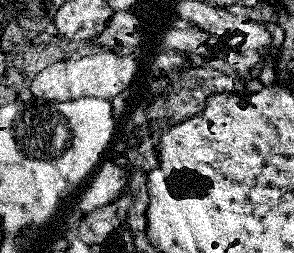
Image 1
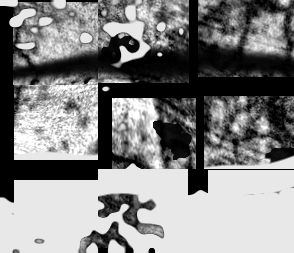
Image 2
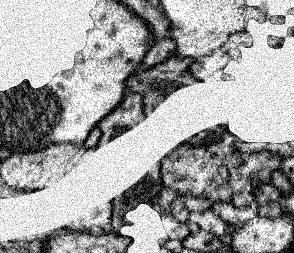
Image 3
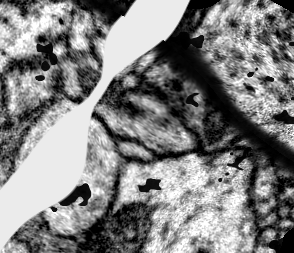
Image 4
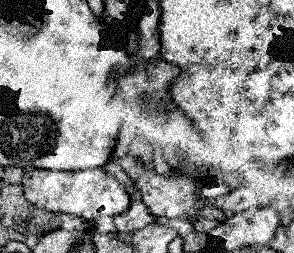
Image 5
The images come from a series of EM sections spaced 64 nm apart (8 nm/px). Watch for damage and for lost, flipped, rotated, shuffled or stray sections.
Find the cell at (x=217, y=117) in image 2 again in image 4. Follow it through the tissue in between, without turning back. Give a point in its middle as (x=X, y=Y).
(x=82, y=19)

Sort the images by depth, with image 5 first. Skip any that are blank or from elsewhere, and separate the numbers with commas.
5, 1, 4, 3, 2

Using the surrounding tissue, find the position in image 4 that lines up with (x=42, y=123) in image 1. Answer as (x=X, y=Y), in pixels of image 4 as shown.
(x=109, y=243)

